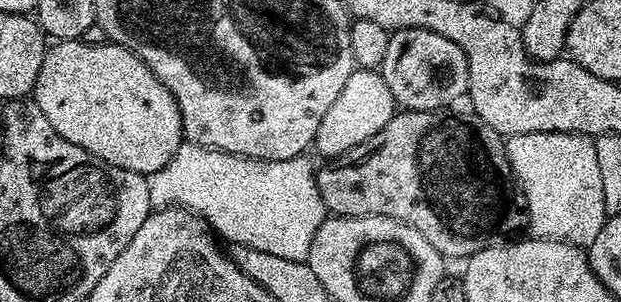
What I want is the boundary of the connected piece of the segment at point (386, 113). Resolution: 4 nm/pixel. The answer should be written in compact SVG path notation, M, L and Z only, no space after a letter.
M355 68L352 75L348 75L348 83L336 95L332 107L328 107L324 119L320 119L320 127L316 127L313 148L318 149L322 159L342 159L345 153L354 148L365 146L367 139L379 133L386 124L393 119L396 106L392 99L392 91L388 91L388 83L384 83L378 69Z

